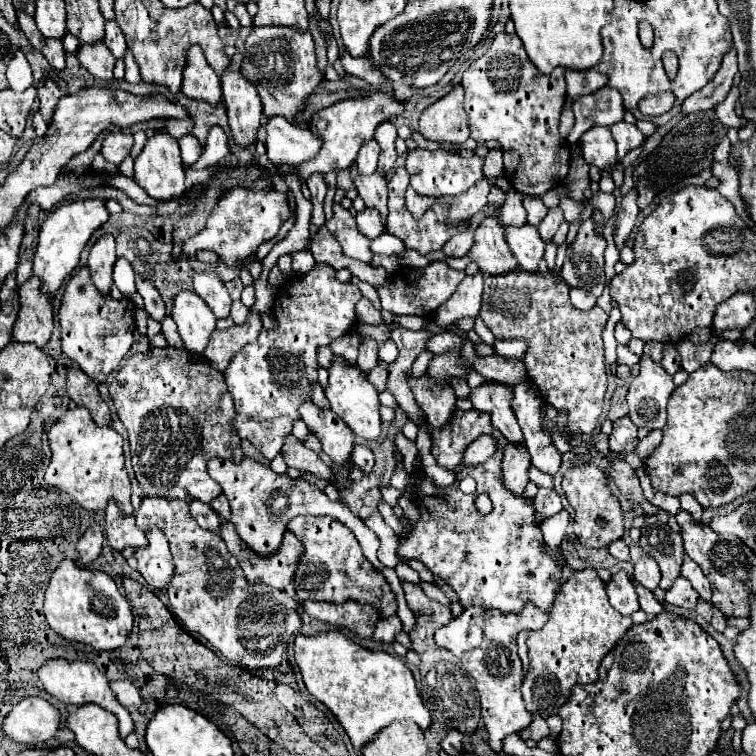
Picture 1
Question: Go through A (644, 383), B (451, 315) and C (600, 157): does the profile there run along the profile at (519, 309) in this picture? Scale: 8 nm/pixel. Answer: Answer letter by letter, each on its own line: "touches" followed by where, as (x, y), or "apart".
A: apart
B: touches (482, 295)
C: apart

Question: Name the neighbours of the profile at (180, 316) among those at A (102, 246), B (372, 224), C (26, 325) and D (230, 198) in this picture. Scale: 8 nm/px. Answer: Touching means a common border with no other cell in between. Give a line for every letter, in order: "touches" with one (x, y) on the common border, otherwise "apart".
A: apart
B: apart
C: apart
D: apart

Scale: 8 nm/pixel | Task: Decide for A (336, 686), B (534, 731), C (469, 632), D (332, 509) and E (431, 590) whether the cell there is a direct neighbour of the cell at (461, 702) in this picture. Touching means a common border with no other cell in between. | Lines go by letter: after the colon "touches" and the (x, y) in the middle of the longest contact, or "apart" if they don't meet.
A: touches (424, 704)
B: apart
C: touches (463, 668)
D: touches (409, 608)
E: touches (431, 598)

